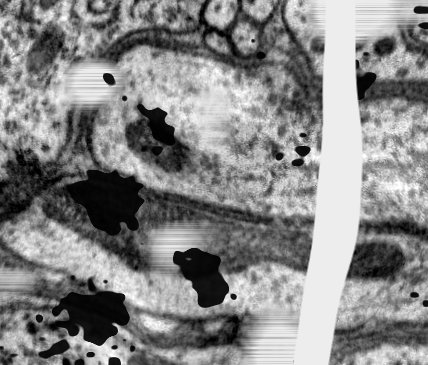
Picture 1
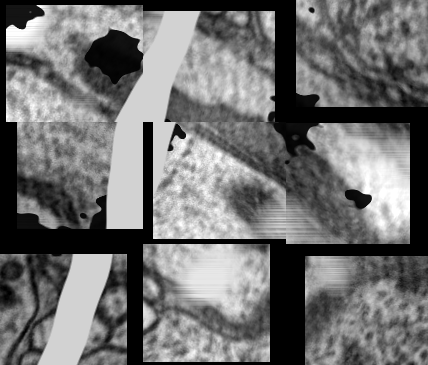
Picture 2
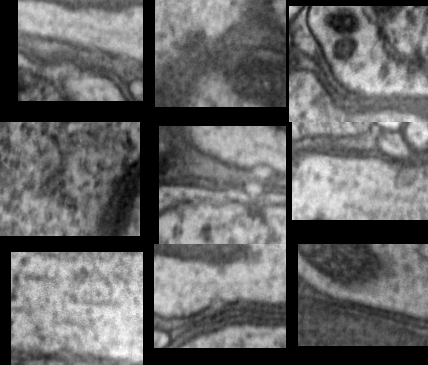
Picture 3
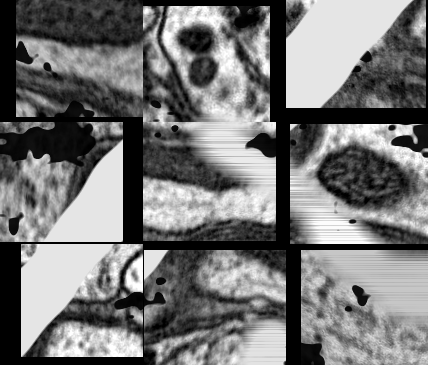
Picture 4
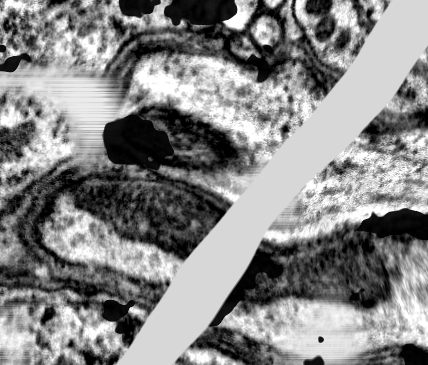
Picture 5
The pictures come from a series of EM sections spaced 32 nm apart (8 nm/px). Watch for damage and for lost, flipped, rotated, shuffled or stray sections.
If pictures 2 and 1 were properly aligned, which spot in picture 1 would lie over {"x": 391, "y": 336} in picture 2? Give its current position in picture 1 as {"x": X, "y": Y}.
{"x": 12, "y": 108}

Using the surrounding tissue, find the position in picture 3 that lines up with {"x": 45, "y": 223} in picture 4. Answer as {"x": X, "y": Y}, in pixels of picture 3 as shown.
{"x": 87, "y": 224}

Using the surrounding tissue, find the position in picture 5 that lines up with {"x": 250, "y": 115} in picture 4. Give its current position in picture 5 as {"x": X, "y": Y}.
{"x": 403, "y": 99}

